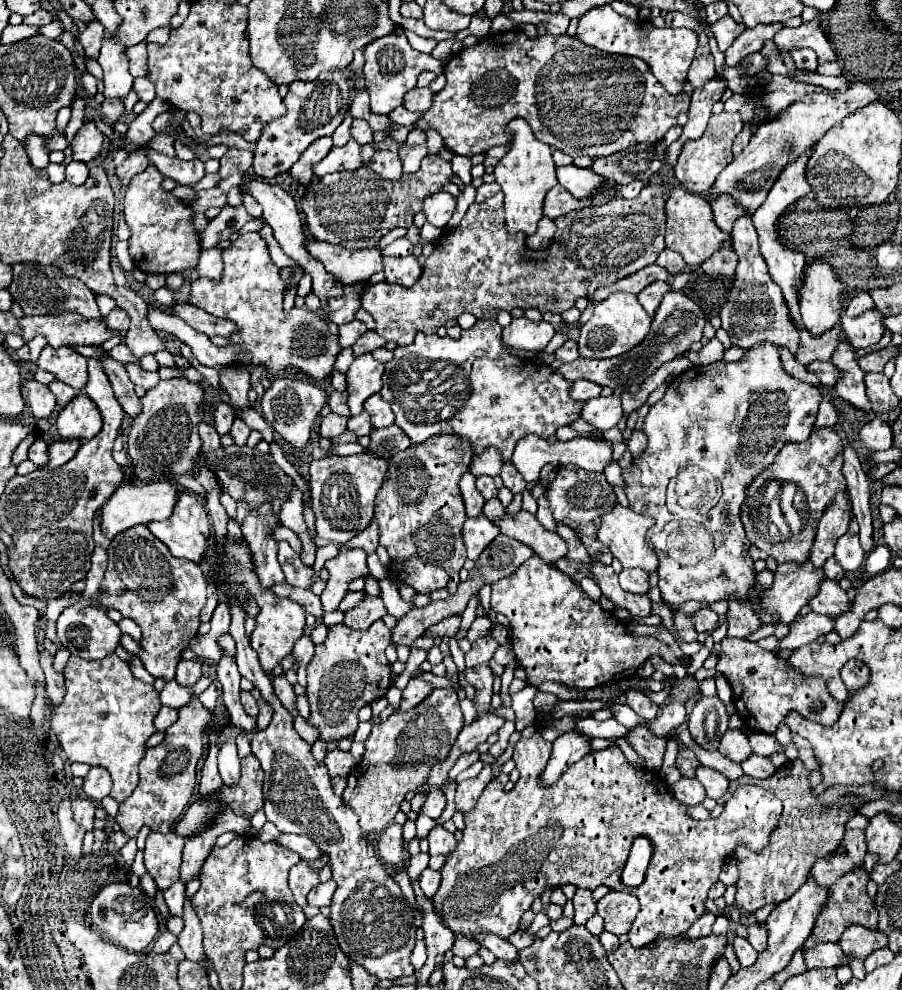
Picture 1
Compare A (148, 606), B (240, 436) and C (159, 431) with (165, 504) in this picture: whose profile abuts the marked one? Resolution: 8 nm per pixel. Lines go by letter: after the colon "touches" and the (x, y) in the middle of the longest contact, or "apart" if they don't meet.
A: touches (130, 528)
B: apart
C: touches (150, 481)

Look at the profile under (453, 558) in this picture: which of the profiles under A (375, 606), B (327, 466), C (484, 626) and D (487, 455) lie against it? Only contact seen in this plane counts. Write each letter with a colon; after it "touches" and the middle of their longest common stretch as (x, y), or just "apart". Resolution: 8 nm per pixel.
A: apart
B: touches (379, 488)
C: apart
D: touches (470, 460)

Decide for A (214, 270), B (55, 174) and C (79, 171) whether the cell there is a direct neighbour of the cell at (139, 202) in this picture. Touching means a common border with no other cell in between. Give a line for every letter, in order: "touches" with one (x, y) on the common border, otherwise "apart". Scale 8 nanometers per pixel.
A: touches (198, 260)
B: apart
C: apart

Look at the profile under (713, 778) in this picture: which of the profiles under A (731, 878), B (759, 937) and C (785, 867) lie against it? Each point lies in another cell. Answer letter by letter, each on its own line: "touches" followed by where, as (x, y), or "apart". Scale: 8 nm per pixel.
A: apart
B: apart
C: touches (725, 792)

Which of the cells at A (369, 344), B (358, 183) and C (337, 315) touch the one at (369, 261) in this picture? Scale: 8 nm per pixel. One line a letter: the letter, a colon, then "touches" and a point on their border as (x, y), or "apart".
A: apart
B: touches (340, 244)
C: touches (356, 282)

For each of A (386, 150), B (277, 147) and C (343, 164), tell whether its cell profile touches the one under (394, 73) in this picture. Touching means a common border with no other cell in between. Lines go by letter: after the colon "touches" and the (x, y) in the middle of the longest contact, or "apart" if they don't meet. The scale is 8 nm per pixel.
A: apart
B: touches (365, 59)
C: apart

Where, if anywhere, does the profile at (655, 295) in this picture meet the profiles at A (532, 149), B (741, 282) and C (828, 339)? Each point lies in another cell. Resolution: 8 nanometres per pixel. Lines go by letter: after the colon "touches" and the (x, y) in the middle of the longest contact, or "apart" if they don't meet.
A: apart
B: apart
C: apart

